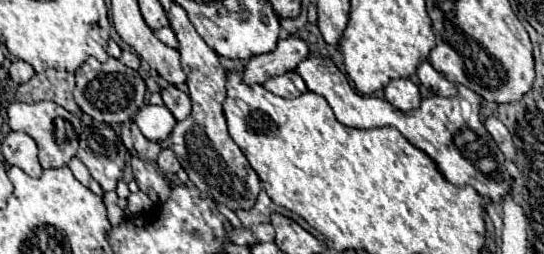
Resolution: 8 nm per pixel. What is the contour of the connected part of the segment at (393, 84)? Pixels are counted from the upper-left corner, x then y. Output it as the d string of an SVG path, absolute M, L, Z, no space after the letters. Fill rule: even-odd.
M393 79L389 81L383 93L385 93L385 99L401 111L417 109L417 105L421 103L419 87L411 79Z

